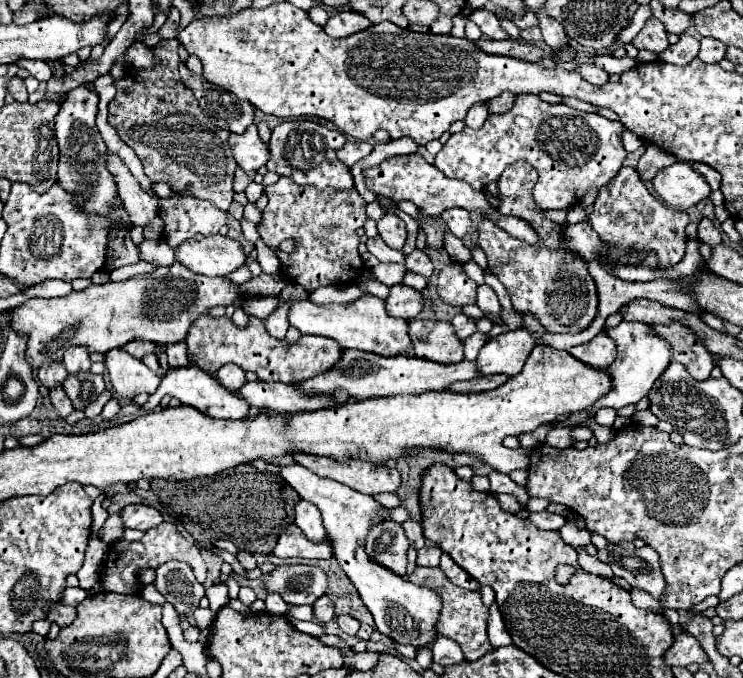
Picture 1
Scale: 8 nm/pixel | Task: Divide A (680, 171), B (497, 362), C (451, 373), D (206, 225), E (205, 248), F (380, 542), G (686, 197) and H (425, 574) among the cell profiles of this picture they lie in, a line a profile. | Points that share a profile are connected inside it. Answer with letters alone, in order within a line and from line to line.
A G
B
C
D
E
F
H

